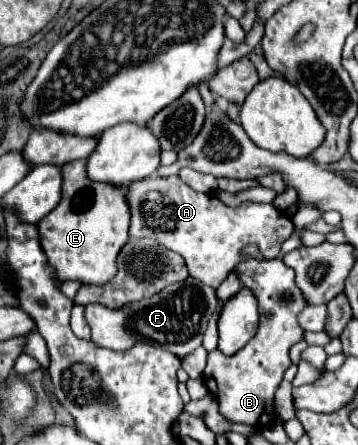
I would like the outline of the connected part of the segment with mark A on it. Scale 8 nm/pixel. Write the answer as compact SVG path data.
M178 175L166 177L166 179L148 177L144 181L136 181L136 183L128 185L126 201L128 201L128 207L130 207L130 237L160 241L160 245L164 245L166 249L170 249L170 251L184 257L188 273L192 277L200 279L202 283L206 283L210 287L218 287L226 279L226 275L242 259L248 259L248 255L244 255L244 249L248 245L256 245L264 259L276 259L278 253L280 253L280 245L294 231L292 219L286 217L284 213L280 213L278 209L274 209L272 205L244 203L244 205L232 209L232 207L224 205L222 201L218 201L216 195L206 195L206 193L194 191Z

